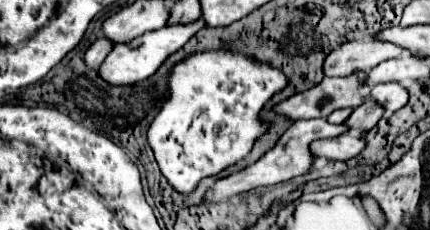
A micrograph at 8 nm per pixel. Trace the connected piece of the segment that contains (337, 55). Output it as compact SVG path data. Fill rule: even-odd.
M355 40L333 50L325 60L325 76L349 76L349 72L369 72L379 62L397 58L405 52L401 46L385 40Z

